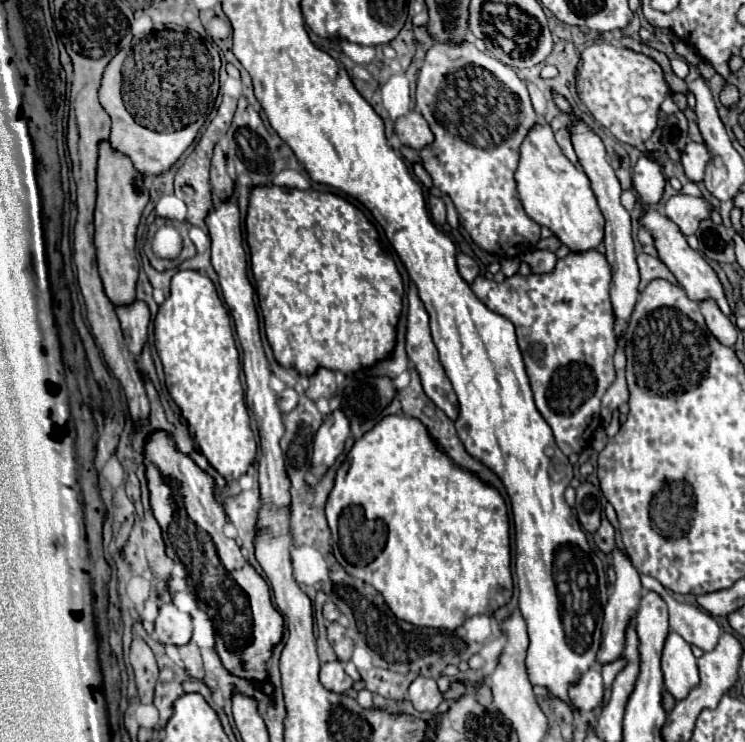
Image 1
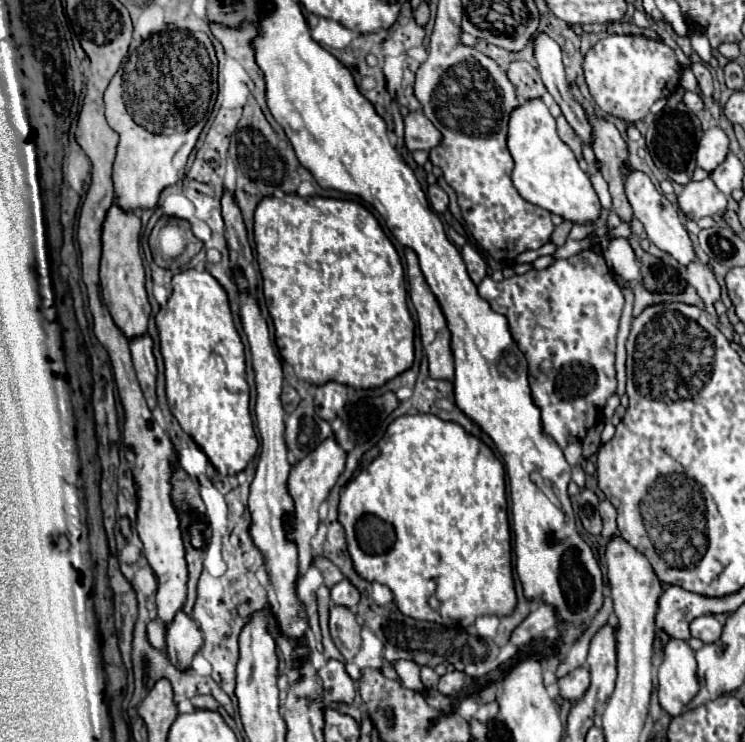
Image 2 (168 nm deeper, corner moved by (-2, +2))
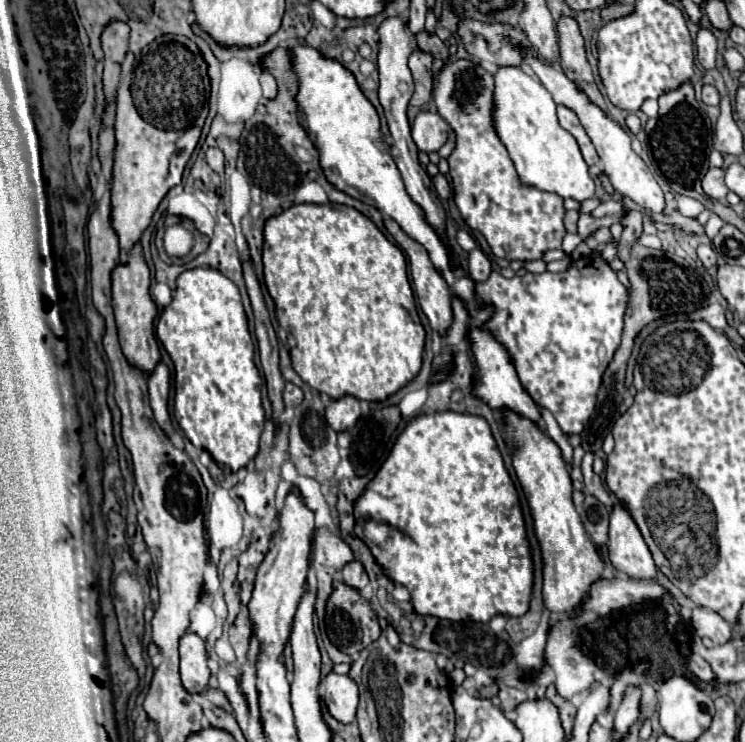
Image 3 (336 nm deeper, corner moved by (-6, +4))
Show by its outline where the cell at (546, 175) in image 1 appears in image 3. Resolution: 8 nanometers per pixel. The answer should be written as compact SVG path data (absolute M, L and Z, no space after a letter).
M501 65L495 71L495 131L501 143L507 147L515 169L523 183L543 191L561 195L563 199L585 201L595 195L595 183L587 171L587 163L579 153L579 145L571 133L567 133L555 113L555 101L551 93L521 67Z

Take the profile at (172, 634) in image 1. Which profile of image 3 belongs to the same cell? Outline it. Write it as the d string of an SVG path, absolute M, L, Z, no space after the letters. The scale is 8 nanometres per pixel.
M187 633L179 641L179 659L181 659L181 685L187 693L203 693L209 685L211 671L207 667L205 641L195 633Z

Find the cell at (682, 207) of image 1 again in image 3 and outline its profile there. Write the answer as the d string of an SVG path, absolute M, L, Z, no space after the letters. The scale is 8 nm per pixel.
M711 167L703 179L703 191L711 197L711 199L717 199L717 201L725 201L725 195L727 195L727 187L723 183L723 175L725 171L721 167Z

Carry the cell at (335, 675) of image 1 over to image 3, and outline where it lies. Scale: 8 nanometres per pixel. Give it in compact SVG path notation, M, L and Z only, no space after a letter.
M329 673L321 685L321 697L327 705L331 717L347 725L355 721L355 711L359 705L359 689L347 675Z

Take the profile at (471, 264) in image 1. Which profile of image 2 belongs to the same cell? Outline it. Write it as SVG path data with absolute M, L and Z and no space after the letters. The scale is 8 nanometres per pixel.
M468 243L461 247L461 255L463 255L463 261L467 265L467 271L469 271L471 281L473 283L479 283L487 275L486 260L474 246Z

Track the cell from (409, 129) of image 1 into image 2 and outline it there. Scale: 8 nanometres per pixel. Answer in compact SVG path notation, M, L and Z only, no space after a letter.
M409 113L405 119L405 147L409 151L431 151L439 145L441 133L435 129L435 125L423 115L423 113Z

